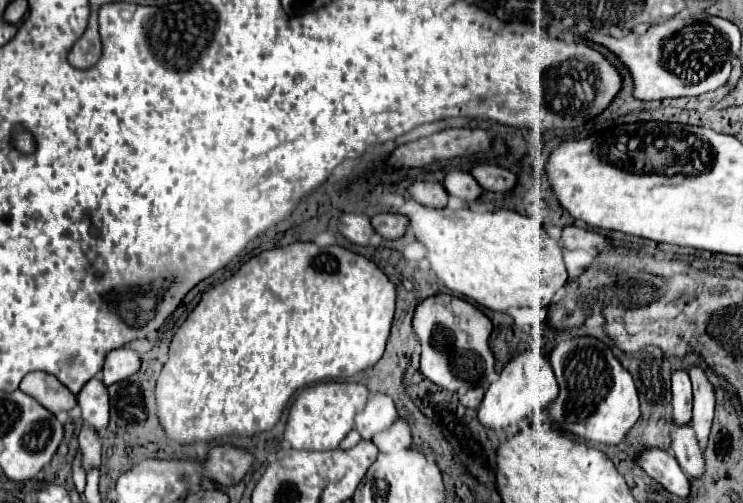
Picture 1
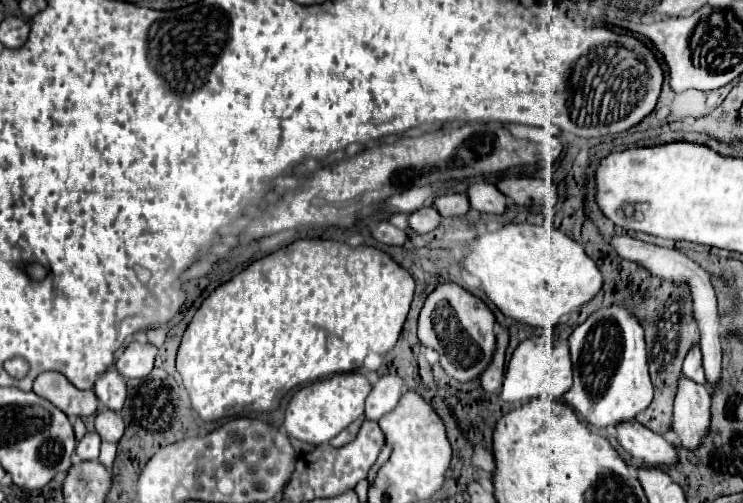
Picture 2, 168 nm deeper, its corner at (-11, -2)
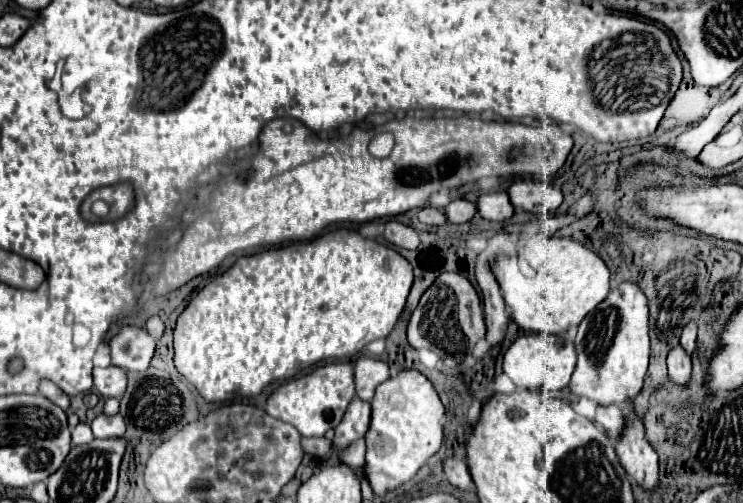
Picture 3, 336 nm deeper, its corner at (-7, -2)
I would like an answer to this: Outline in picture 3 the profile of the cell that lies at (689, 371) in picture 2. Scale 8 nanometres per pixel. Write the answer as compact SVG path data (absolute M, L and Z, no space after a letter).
M688 323L686 327L684 327L684 331L682 331L682 337L680 337L680 345L684 347L684 351L686 353L694 353L694 349L696 349L696 331L698 331L698 327L696 327L696 323Z

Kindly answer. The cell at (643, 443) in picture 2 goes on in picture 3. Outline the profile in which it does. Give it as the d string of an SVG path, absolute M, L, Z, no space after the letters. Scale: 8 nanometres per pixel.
M610 405L610 407L604 407L604 409L598 409L596 411L596 421L606 429L608 437L612 441L620 439L622 431L624 431L624 417L622 417L622 409L620 405Z

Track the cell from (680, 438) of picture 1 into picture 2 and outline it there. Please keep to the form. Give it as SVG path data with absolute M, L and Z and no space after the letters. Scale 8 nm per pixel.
M680 375L674 401L674 431L686 449L694 449L700 437L708 433L710 421L710 393L706 385Z

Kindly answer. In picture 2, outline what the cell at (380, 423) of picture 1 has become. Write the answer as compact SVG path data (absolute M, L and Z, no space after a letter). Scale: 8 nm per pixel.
M382 375L374 381L370 395L366 397L366 417L372 421L378 421L384 413L392 411L400 397L402 397L402 389L404 381L398 375Z

